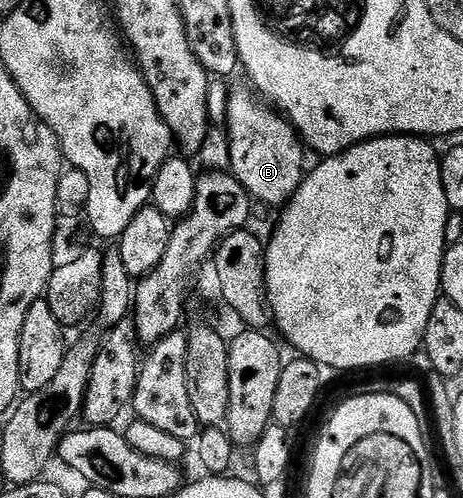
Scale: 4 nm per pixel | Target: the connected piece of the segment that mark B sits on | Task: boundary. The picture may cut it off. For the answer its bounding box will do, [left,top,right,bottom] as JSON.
[225,88,306,207]

